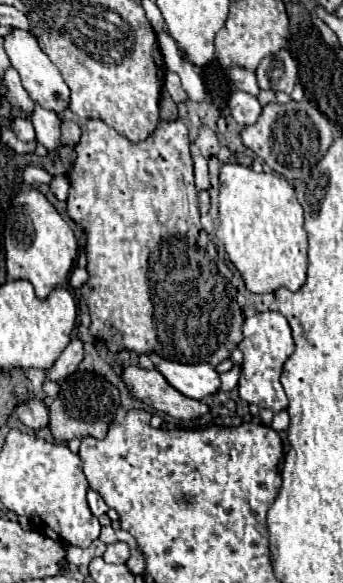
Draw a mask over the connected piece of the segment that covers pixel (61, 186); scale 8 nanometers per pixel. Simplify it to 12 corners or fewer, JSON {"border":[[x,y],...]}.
{"border":[[54,176],[52,194],[62,202],[68,198],[68,176]]}

